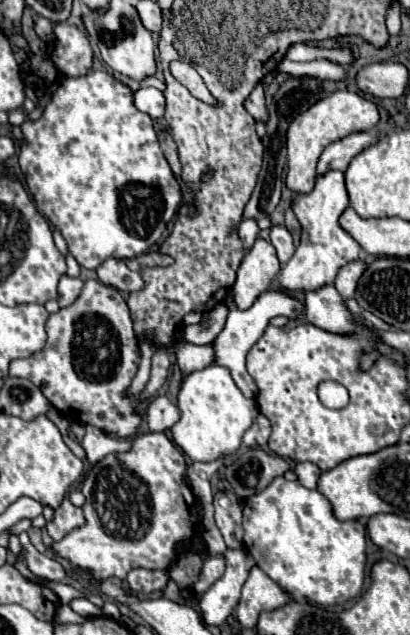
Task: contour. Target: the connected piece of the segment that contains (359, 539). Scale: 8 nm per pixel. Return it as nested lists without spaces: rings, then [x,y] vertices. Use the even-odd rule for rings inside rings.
[[[276,477],[262,493],[244,499],[242,513],[248,553],[292,599],[344,605],[360,593],[366,565],[366,527],[360,521],[338,521],[330,501],[320,491]]]

